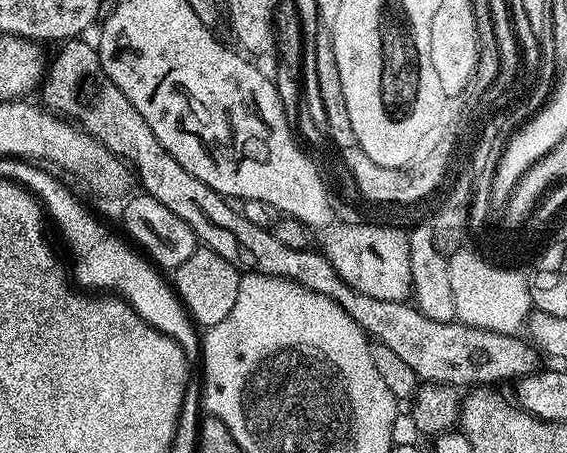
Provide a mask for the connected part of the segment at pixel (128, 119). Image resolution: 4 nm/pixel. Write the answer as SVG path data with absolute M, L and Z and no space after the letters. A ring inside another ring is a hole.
M85 41L62 42L60 44L61 52L54 59L52 56L48 60L45 78L39 84L39 96L41 95L42 99L40 102L48 110L60 113L64 118L72 121L88 135L94 135L112 155L128 164L135 172L136 178L137 175L141 178L141 183L145 186L142 187L144 194L162 202L163 205L171 209L172 213L175 213L175 217L187 221L187 225L195 233L200 246L219 253L219 257L223 257L223 261L231 261L231 265L235 265L242 273L290 279L303 289L311 289L311 293L319 293L338 303L360 325L361 330L369 336L370 340L387 345L387 349L396 353L399 361L403 361L403 365L411 365L418 380L426 383L444 384L458 389L476 389L486 385L501 385L497 383L503 382L504 379L516 381L524 375L537 374L539 370L538 352L528 342L525 342L526 344L520 343L520 338L512 335L479 329L466 323L431 321L422 311L417 310L416 306L410 305L408 302L395 303L367 297L367 293L359 293L355 289L351 289L347 285L347 281L343 281L343 277L339 277L339 273L335 273L328 255L320 250L309 251L310 249L305 247L291 249L287 245L283 245L283 241L276 239L270 228L251 225L251 221L247 221L247 217L235 213L226 196L211 189L203 181L199 181L199 177L187 173L187 169L183 169L183 165L179 165L179 161L175 161L175 157L171 157L171 153L167 153L167 149L163 149L163 145L159 145L159 137L155 137L155 133L151 133L151 125L147 125L147 121L143 121L139 109L135 109L135 105L131 105L131 101L127 101L127 97L119 89L119 85L115 85L106 75L98 73L101 69L101 58L97 56L96 46L89 44L88 47L87 44L81 42Z

